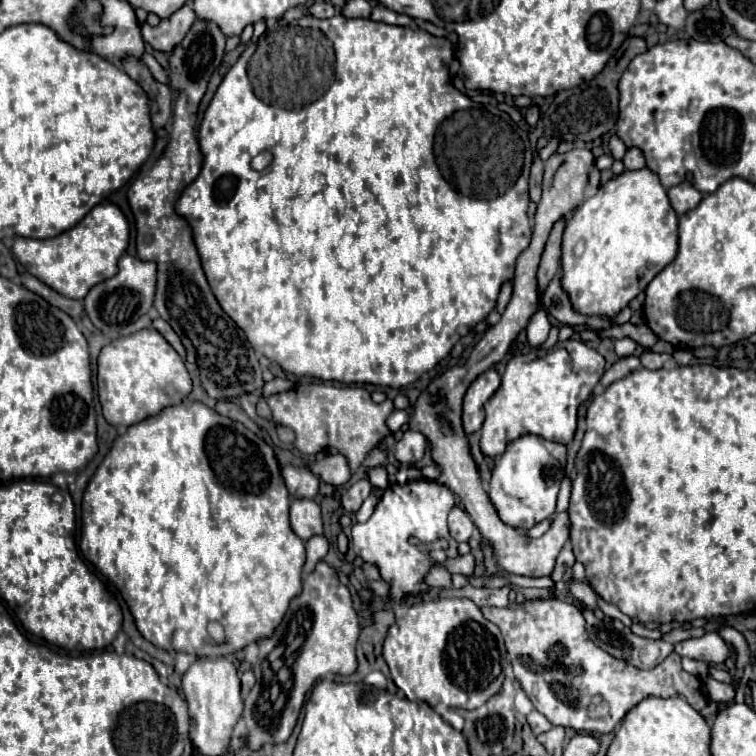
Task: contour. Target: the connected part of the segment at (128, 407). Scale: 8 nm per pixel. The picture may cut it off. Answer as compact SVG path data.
M141 329L103 347L97 387L107 423L113 427L129 427L137 425L137 421L145 421L145 417L153 417L153 413L161 413L165 405L179 405L191 393L191 377L183 359L159 331Z

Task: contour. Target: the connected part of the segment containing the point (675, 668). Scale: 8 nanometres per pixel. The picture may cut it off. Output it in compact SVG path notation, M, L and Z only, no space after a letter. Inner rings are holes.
M533 599L533 601L523 601L517 607L505 607L505 609L497 609L497 607L483 607L481 609L485 619L489 619L491 623L495 623L503 637L505 637L505 645L507 645L507 659L513 665L515 677L521 685L521 689L527 693L527 697L531 699L531 703L535 705L535 709L539 713L543 713L553 725L561 725L561 727L571 727L575 731L585 731L585 733L601 733L607 735L611 731L615 731L615 727L619 725L619 721L625 717L625 713L637 705L639 701L643 701L645 697L685 697L685 701L689 701L689 705L695 711L701 711L707 707L707 697L703 693L703 681L695 675L689 675L687 671L683 671L681 667L681 657L677 653L671 653L663 663L659 663L657 667L643 671L637 669L633 665L629 665L623 659L615 659L609 653L605 653L603 649L599 649L585 631L585 619L581 615L581 609L575 607L573 603L561 601L561 599ZM571 693L575 701L565 701L567 695Z

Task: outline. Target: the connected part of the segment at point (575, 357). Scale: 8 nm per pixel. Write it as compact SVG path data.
M569 339L565 347L551 351L529 351L507 363L499 391L485 403L485 423L481 427L481 453L499 457L517 437L531 433L569 445L577 431L579 407L591 397L605 373L605 359L583 341Z

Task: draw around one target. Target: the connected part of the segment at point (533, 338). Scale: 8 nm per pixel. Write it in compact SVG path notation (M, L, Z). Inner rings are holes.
M539 307L539 309L531 315L525 331L527 331L527 341L529 341L529 345L533 345L533 347L535 347L535 345L541 345L541 343L547 339L549 331L551 331L551 321L549 321L549 317L547 317L547 313L545 313L543 307Z

